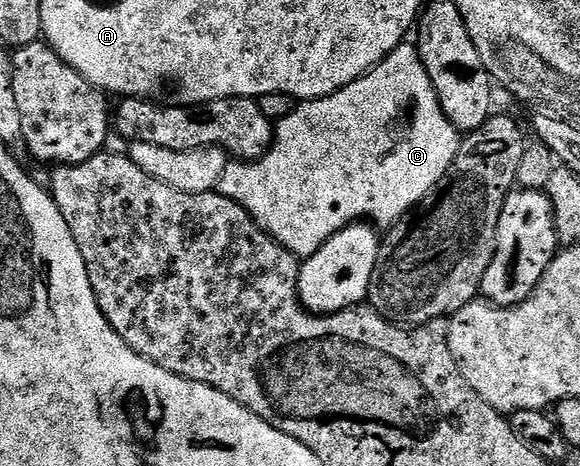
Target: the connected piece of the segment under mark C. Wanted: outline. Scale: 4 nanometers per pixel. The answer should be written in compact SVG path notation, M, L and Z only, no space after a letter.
M402 42L391 55L386 56L371 71L365 73L355 82L351 82L345 88L340 88L335 94L325 96L321 100L306 100L298 103L296 107L294 112L289 112L281 121L279 119L276 121L273 143L269 145L269 150L264 156L260 156L252 162L233 162L226 167L219 191L222 196L229 197L236 204L242 204L254 221L272 239L276 240L285 251L293 253L298 258L315 255L336 232L341 231L350 222L360 221L361 215L373 215L374 222L372 221L372 223L381 230L388 230L398 224L445 177L463 143L457 128L445 117L439 106L439 100L433 89L431 78L421 61L421 55L417 52L416 47L409 42Z

